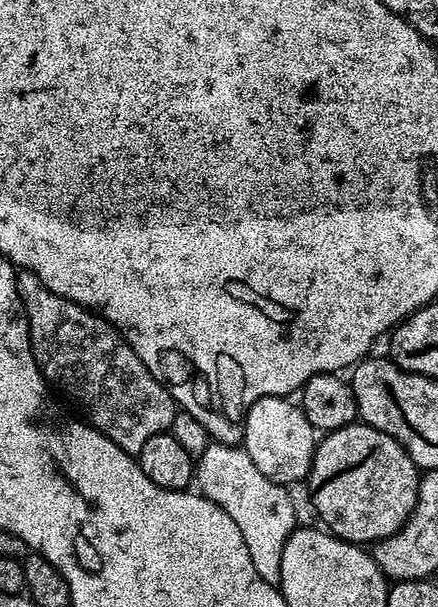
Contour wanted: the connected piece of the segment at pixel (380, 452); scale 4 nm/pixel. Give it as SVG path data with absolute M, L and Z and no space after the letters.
M355 422L338 428L334 432L325 433L321 437L320 443L314 449L314 460L311 462L310 475L308 477L308 485L314 491L314 508L318 511L318 516L323 520L321 523L331 532L332 535L340 540L347 540L352 544L361 546L373 546L379 540L387 540L392 534L396 534L406 524L406 519L414 513L414 507L418 501L418 481L420 479L420 469L417 464L412 462L412 458L404 450L404 446L400 446L400 442L396 442L396 438L392 438L388 434L384 434L380 430L376 430L371 424L363 424Z

